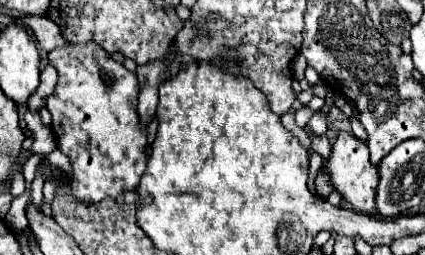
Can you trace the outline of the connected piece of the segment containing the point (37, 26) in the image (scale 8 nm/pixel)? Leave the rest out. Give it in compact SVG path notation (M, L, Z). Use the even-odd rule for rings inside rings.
M28 16L28 18L22 18L20 22L24 22L26 26L32 28L38 46L44 48L46 52L68 44L66 40L62 40L62 36L60 36L62 32L58 30L58 26L54 26L54 22L50 22L50 18L46 18L46 16Z

